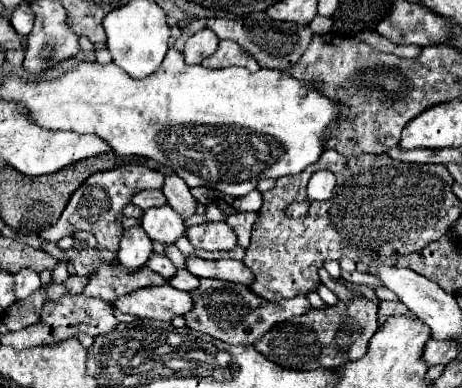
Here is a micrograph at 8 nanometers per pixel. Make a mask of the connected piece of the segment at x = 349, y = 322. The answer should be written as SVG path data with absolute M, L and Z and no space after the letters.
M355 297L349 303L339 301L335 307L311 309L305 315L285 321L263 335L255 349L269 361L297 371L309 369L335 369L347 361L355 361L367 353L367 345L377 331L377 305L365 297Z

